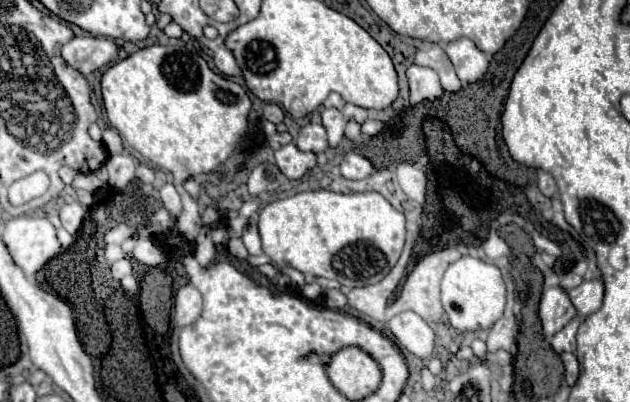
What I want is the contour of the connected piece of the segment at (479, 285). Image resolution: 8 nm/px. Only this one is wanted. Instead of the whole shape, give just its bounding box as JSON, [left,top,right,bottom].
[442,255,506,331]

